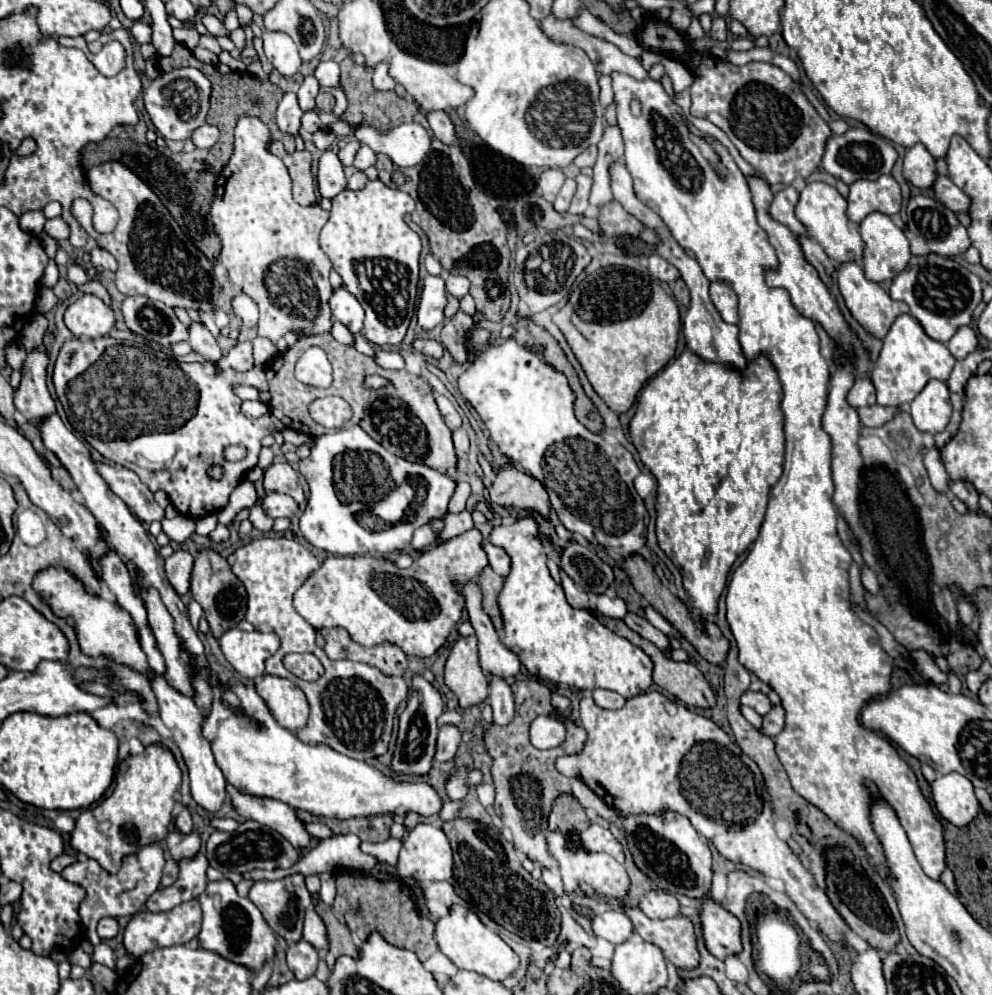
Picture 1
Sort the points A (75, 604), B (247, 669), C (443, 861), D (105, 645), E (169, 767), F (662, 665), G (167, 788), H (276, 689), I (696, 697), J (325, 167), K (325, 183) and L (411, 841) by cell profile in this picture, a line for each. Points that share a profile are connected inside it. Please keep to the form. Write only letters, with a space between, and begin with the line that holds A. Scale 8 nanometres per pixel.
A D
B
C L
E G
F I
H
J K

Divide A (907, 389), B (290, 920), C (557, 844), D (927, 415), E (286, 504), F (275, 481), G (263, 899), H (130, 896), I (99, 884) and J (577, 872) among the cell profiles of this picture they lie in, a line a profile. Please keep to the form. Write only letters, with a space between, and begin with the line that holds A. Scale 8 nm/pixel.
A
B G
C J
D
E
F
H I

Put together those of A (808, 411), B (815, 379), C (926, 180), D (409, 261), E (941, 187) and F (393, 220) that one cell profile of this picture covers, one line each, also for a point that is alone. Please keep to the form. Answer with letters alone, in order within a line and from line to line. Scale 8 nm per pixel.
A B
C
D F
E

